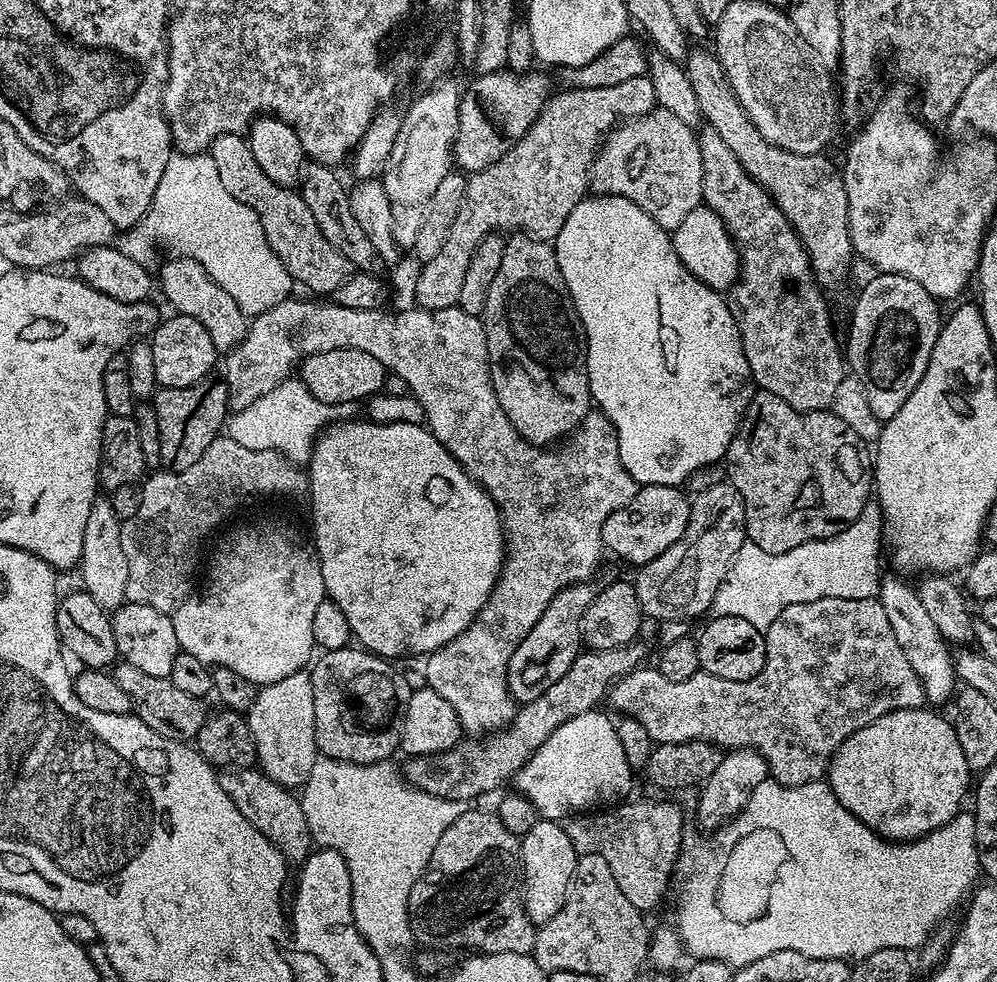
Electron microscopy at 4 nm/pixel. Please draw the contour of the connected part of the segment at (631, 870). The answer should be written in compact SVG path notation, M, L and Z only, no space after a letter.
M668 800L630 803L621 803L611 810L573 815L564 824L564 829L579 855L598 854L610 862L610 874L614 874L614 882L618 882L622 894L626 894L629 902L634 902L639 912L648 914L651 908L659 906L668 888L668 878L674 874L680 834L684 830L684 812Z

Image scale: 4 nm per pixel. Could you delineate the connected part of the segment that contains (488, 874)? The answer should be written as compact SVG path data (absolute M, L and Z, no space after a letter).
M469 810L462 814L450 826L446 826L446 834L438 838L438 846L434 846L434 854L430 854L430 862L424 867L424 873L414 882L414 890L410 890L410 902L408 903L408 917L412 934L417 945L423 946L428 950L437 950L436 948L472 948L473 953L487 954L529 954L531 953L534 942L536 941L537 925L530 922L530 918L524 909L524 893L522 891L522 865L520 862L520 840L502 826L502 822L495 814L495 811L476 812Z

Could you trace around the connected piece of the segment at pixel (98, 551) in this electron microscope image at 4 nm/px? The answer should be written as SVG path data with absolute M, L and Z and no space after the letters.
M97 498L90 506L90 515L86 518L86 530L82 533L82 554L78 565L78 573L83 591L98 602L106 610L121 608L126 603L126 553L122 550L122 521L114 514L114 506L108 498Z

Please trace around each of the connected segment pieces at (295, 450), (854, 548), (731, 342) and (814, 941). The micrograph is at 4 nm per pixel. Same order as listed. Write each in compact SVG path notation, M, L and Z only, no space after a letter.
M299 378L283 380L270 394L262 394L258 402L250 406L235 409L226 421L226 434L246 446L246 450L263 452L281 452L292 464L307 465L312 456L312 445L321 431L341 418L353 415L351 404L323 404L306 390Z
M869 506L838 535L806 542L789 552L774 554L746 542L718 586L718 594L714 594L711 615L746 618L750 626L767 630L791 604L805 604L818 598L871 600L880 591L883 535L884 515L879 507Z
M585 195L584 199L578 202L578 206L570 210L570 218L562 222L562 230L556 235L554 247L562 278L584 327L584 339L588 342L588 385L592 402L614 426L620 461L622 466L626 466L630 478L634 478L640 486L657 484L675 488L683 485L698 469L719 465L728 455L730 442L738 430L740 419L748 409L754 391L752 371L746 362L742 338L736 325L738 317L730 307L729 301L721 293L694 278L690 270L686 270L682 258L678 258L674 250L669 229L658 226L658 222L654 222L654 218L650 218L650 214L642 210L642 206L634 206L634 202L621 196Z
M771 778L763 780L758 786L754 786L754 794L750 794L750 798L745 802L744 809L732 819L730 822L730 829L732 828L732 836L720 836L724 834L712 834L708 841L701 846L700 852L696 852L692 856L692 860L688 860L679 865L678 876L680 874L684 881L680 884L680 897L676 900L676 920L674 920L674 926L680 931L680 940L684 944L685 953L689 957L696 960L721 960L724 964L729 966L743 966L750 962L758 962L758 958L766 958L766 954L774 954L778 950L794 950L798 954L806 954L810 958L830 958L831 960L846 960L849 962L859 962L864 960L868 955L874 954L875 951L884 950L887 947L903 948L905 950L918 950L925 942L928 941L929 936L933 932L937 931L941 927L940 920L944 920L956 907L961 904L962 901L973 891L974 885L977 883L976 876L981 875L980 871L980 859L976 853L976 818L971 811L961 810L956 813L956 817L950 822L946 822L946 826L942 826L938 830L929 832L926 836L920 836L916 840L910 840L907 842L893 842L884 839L882 836L876 835L874 830L870 830L870 826L866 826L858 818L854 818L854 814L850 814L850 810L846 810L842 806L842 802L838 802L838 798L834 794L834 790L823 779L811 780L800 786L786 786L785 784L779 784L778 781Z

